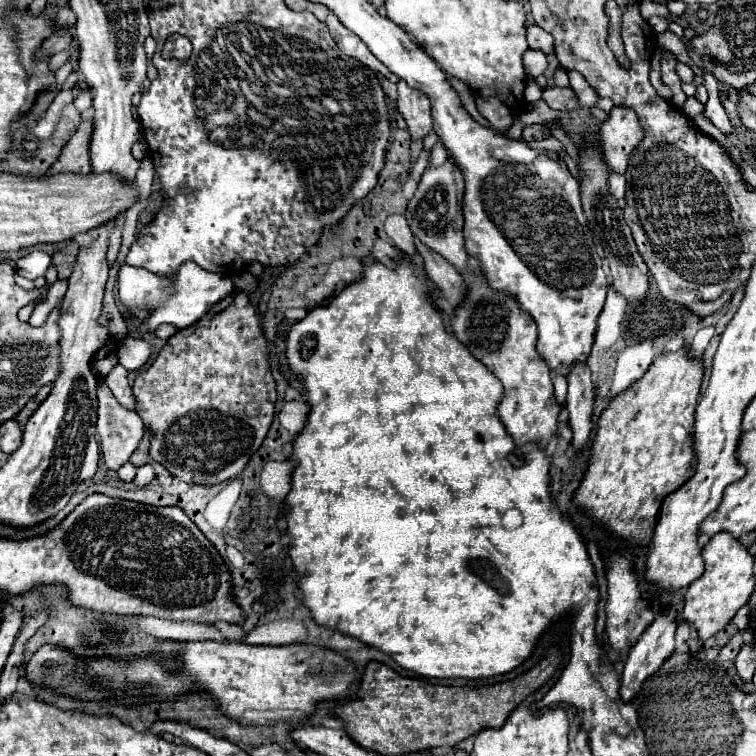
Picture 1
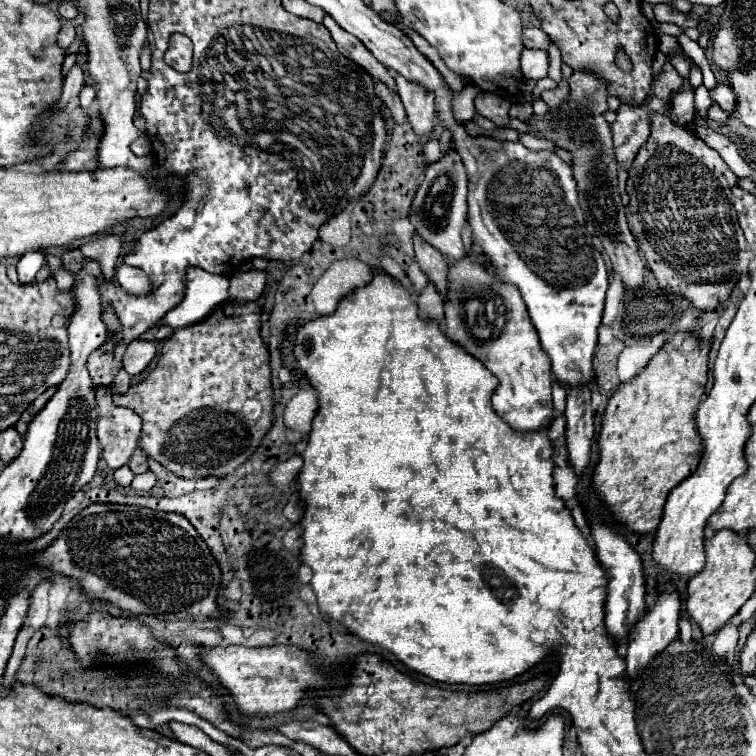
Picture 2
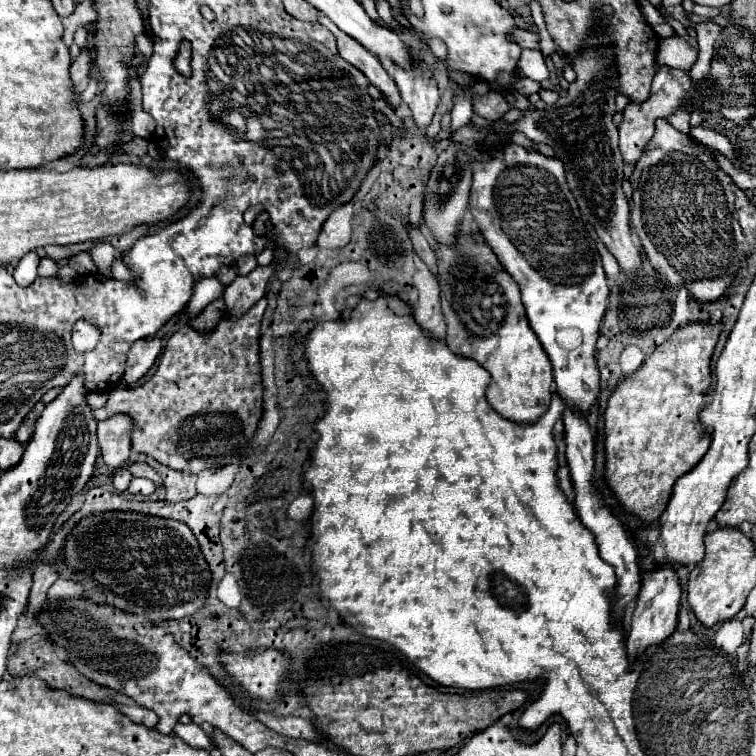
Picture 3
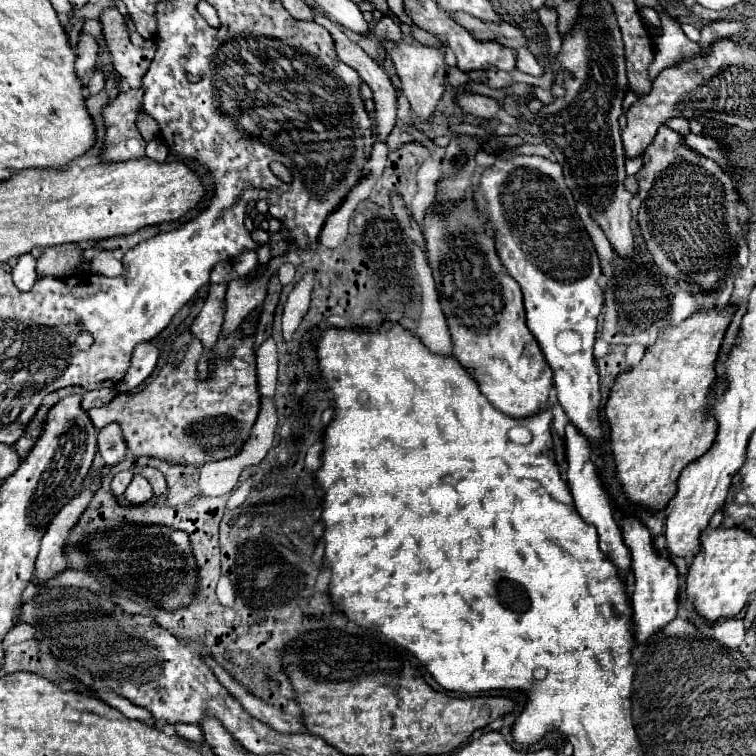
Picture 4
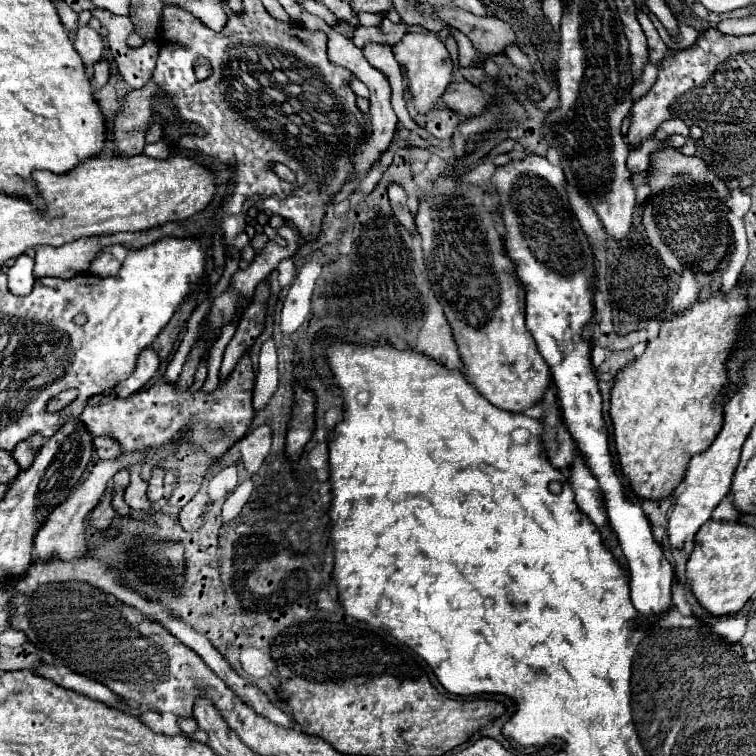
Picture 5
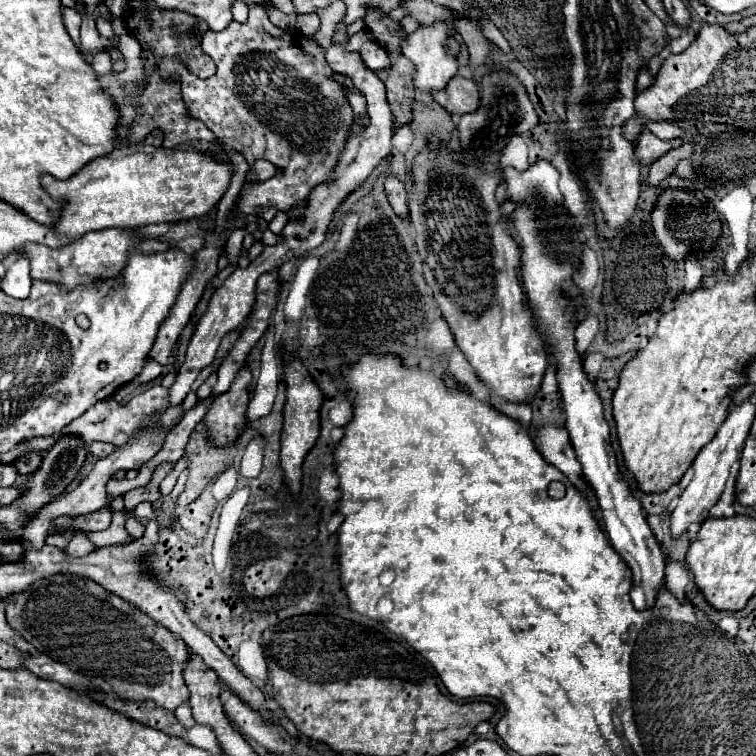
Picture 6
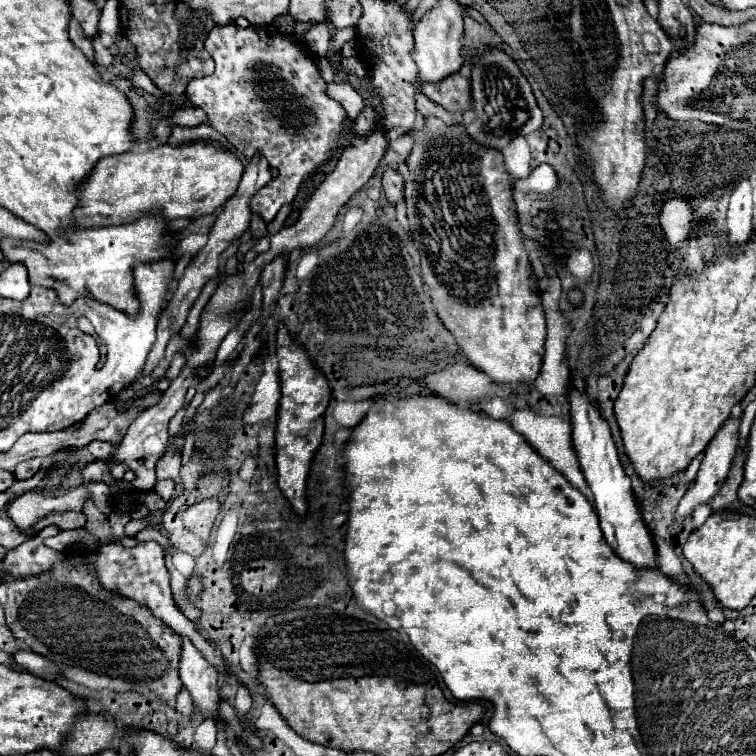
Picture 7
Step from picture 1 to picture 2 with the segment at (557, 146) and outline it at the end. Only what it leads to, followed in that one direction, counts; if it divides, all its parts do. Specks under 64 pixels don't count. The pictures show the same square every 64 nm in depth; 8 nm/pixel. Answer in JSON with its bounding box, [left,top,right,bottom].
[519,133,554,151]

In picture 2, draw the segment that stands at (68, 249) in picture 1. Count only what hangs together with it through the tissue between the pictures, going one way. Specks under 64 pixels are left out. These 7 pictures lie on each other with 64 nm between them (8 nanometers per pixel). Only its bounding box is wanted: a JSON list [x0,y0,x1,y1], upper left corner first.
[62,248,84,274]

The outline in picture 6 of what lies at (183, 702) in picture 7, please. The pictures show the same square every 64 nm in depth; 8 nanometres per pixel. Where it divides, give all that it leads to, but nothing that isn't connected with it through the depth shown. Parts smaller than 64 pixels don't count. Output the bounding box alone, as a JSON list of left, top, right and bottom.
[176,704,196,730]

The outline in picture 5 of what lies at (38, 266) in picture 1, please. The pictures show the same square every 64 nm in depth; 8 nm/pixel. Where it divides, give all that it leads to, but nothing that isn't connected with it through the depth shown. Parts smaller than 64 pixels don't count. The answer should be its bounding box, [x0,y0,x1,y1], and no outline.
[8,254,36,296]

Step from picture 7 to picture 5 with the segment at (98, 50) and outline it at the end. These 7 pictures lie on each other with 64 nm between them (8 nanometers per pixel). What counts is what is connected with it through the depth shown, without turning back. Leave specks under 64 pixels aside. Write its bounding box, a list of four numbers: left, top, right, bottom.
[92,60,108,90]

